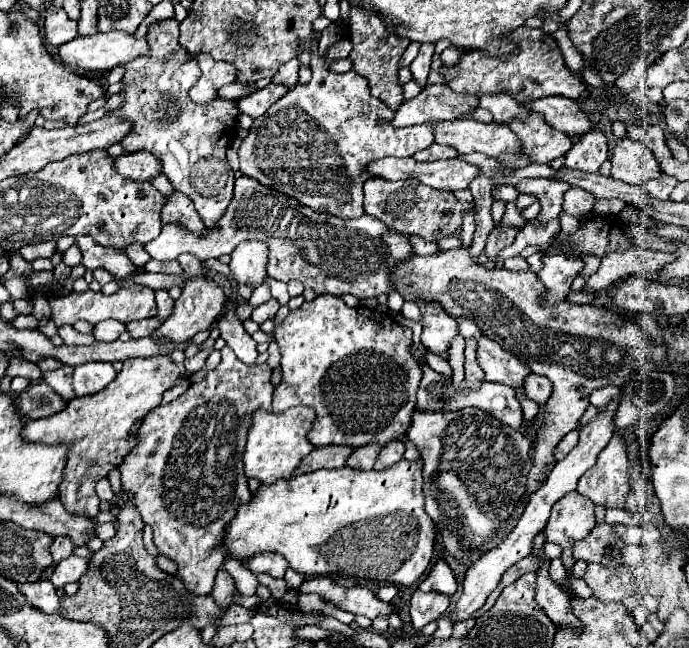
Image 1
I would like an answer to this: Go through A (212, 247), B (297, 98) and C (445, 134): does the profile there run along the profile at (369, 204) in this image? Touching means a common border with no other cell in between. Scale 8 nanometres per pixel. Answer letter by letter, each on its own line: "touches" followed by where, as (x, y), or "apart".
A: touches (386, 224)
B: touches (363, 194)
C: apart

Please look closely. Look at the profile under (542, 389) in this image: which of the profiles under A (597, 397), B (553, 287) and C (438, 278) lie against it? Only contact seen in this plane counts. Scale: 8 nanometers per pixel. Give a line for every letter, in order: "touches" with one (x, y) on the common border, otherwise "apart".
A: apart
B: apart
C: touches (549, 380)

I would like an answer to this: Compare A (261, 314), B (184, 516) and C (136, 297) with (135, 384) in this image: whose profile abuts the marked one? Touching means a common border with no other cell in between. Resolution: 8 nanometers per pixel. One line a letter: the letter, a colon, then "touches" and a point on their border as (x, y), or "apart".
A: apart
B: touches (130, 451)
C: apart

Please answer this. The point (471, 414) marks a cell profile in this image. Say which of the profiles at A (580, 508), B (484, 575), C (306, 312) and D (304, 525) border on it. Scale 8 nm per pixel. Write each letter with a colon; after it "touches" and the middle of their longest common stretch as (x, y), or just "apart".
A: apart
B: touches (486, 552)
C: touches (410, 424)
D: touches (423, 498)

